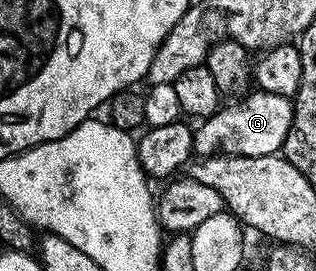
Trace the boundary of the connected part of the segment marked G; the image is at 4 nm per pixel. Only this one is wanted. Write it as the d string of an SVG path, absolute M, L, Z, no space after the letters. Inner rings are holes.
M252 90L232 107L220 106L214 115L194 128L195 155L248 155L261 157L282 152L283 142L293 125L293 103L288 96Z

